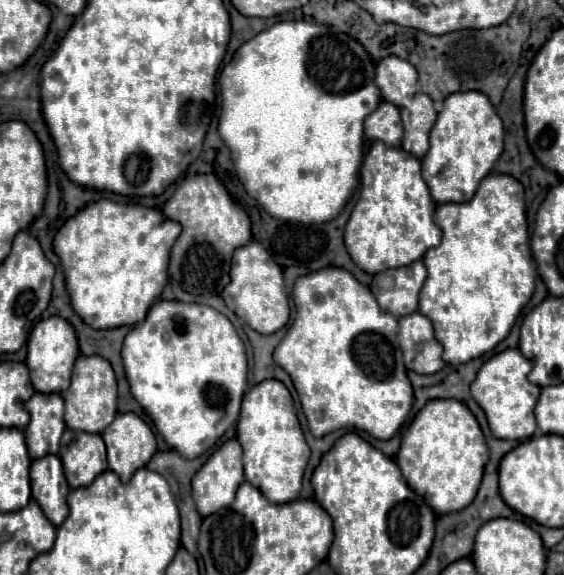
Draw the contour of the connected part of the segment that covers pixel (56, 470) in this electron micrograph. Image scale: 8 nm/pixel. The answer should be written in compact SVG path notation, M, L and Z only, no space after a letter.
M48 455L32 461L32 467L30 467L32 497L38 501L44 515L56 527L68 515L66 495L60 489L62 481L64 481L64 473L62 473L62 461L58 455Z

